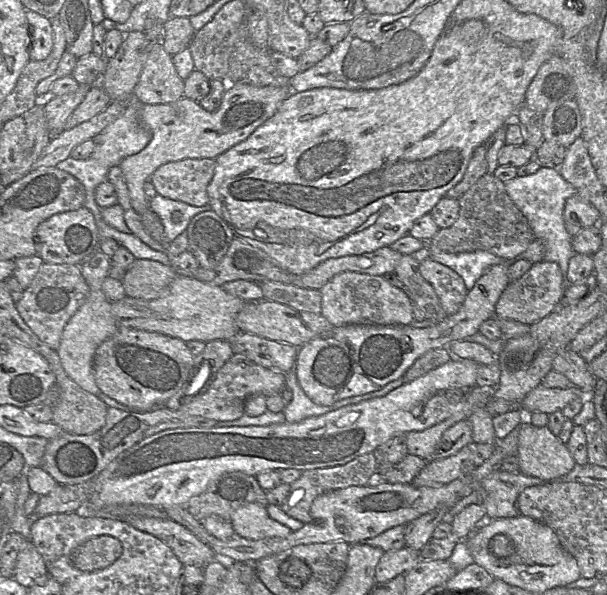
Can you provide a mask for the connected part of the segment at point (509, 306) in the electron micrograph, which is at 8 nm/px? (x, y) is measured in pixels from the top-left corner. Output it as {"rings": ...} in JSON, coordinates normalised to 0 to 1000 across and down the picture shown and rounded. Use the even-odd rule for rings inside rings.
{"rings":[[[896,437],[876,444],[865,461],[840,474],[830,486],[817,509],[814,534],[848,538],[876,546],[926,513],[932,482],[934,476],[919,444]]]}

